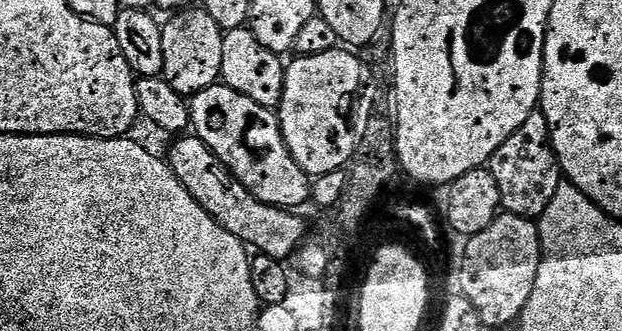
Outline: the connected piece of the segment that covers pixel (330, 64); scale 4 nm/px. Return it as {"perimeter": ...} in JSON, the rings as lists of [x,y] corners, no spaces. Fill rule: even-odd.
{"perimeter":[[[336,48],[320,54],[296,57],[296,62],[287,66],[283,102],[277,107],[277,117],[283,130],[283,139],[291,149],[291,154],[309,176],[342,171],[345,167],[343,165],[356,157],[357,130],[355,134],[351,127],[351,113],[355,110],[355,97],[363,86],[363,76],[365,80],[365,62],[363,64],[355,54],[358,53],[347,48]]]}

